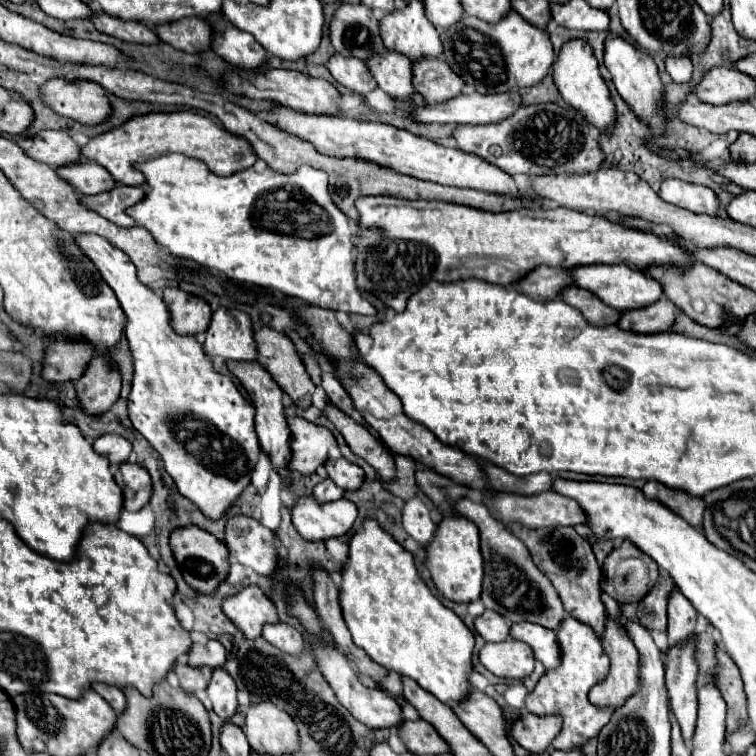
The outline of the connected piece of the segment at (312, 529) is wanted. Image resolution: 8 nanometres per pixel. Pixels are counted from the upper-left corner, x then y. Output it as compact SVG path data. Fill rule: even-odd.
M303 498L291 510L293 526L305 540L329 540L345 536L357 518L357 506L345 498L321 506L313 498Z

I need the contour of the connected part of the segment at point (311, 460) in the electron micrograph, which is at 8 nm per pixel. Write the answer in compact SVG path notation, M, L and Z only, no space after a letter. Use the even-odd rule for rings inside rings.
M289 418L289 428L293 430L293 458L289 468L303 476L313 476L327 462L329 450L337 448L337 440L327 428L303 418Z

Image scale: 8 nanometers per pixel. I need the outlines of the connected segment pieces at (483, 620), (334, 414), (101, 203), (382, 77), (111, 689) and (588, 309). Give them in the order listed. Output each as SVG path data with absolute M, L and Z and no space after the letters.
M485 610L479 618L475 618L475 628L487 642L501 642L509 638L511 632L511 624L493 610Z
M327 402L327 406L323 408L323 414L343 434L343 438L349 444L351 452L355 456L363 458L365 462L369 462L377 470L379 478L383 478L387 484L395 478L395 456L377 434L367 430L365 424L361 426L361 422L357 422L351 416L343 414L331 402Z
M115 186L113 190L107 190L107 192L101 192L95 196L79 194L79 200L89 210L95 210L97 214L111 220L113 224L131 228L135 224L135 220L125 214L125 208L133 206L133 202L137 202L137 198L141 198L141 194L145 194L143 186Z
M385 50L385 54L377 54L377 58L371 58L369 70L373 70L373 78L377 80L379 88L387 92L395 100L411 100L415 94L413 86L413 64L409 58L401 58L399 54L393 54L391 50Z
M93 686L93 690L99 694L99 696L103 696L109 704L111 704L111 708L115 710L115 712L125 712L125 708L127 708L127 698L125 698L125 694L123 694L123 690L117 690L117 686Z
M565 286L559 292L559 298L565 304L577 308L593 326L609 326L617 322L619 312L601 304L601 300L595 294L589 294L587 290L577 290L577 286Z

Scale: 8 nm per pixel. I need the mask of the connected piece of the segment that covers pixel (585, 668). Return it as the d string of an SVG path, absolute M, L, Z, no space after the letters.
M567 616L561 630L557 630L557 642L561 648L561 666L547 670L541 676L533 692L527 694L525 708L537 716L561 716L563 728L553 746L557 750L573 750L595 738L611 718L611 710L599 710L587 700L589 690L609 674L609 656L605 654L597 634L571 616Z

